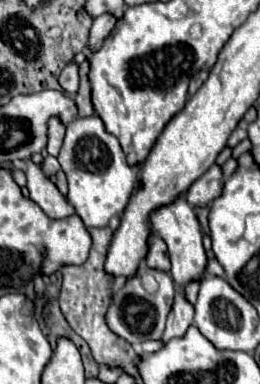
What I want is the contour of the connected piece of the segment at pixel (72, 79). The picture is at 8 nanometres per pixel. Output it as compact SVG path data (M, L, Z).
M68 63L68 65L62 69L62 73L60 73L60 77L58 77L58 83L60 83L60 87L62 87L66 93L70 93L70 97L74 97L76 91L78 91L78 65L76 65L76 63Z

